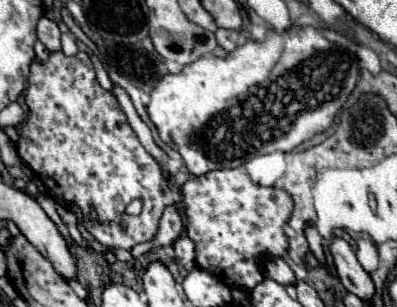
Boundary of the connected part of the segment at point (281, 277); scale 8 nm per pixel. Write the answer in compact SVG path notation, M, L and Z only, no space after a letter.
M269 257L269 259L265 259L263 267L265 267L265 275L267 275L269 279L273 279L273 281L285 285L285 287L297 283L297 277L295 277L293 269L291 269L283 259L279 259L279 257Z

